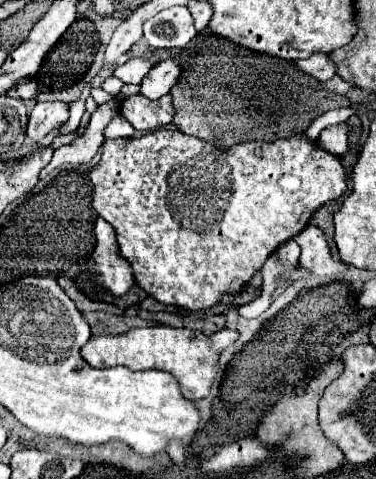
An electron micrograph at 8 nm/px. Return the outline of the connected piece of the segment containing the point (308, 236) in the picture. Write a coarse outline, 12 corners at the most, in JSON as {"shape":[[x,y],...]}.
{"shape":[[319,227],[295,237],[299,265],[311,275],[337,279],[347,267],[331,255]]}

